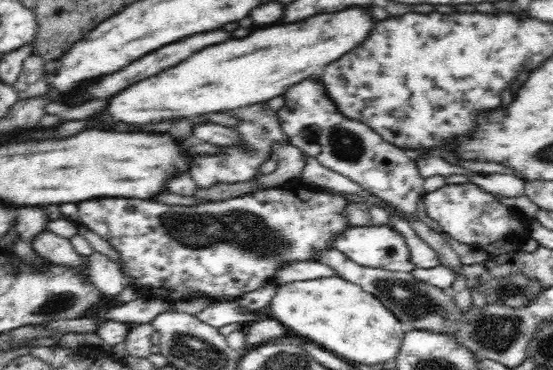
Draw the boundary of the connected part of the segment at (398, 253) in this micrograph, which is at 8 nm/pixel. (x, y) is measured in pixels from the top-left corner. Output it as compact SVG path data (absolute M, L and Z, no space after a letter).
M390 223L378 226L356 226L346 228L334 236L332 248L343 253L353 262L366 267L382 268L396 273L412 273L417 267L412 263L409 247L402 233Z

